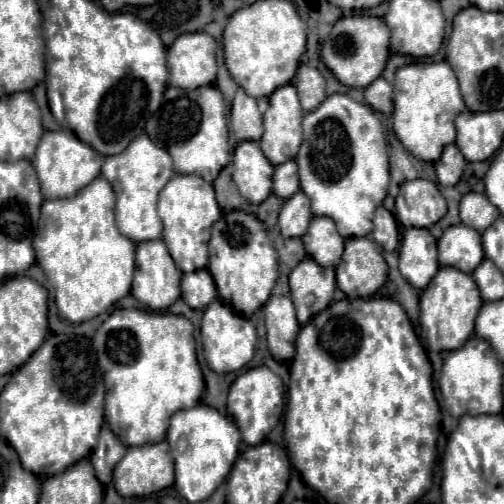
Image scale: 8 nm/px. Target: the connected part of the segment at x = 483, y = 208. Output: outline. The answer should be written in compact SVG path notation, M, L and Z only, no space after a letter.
M468 192L460 202L460 218L464 226L472 226L474 230L484 232L496 218L500 216L500 210L488 202L486 194Z

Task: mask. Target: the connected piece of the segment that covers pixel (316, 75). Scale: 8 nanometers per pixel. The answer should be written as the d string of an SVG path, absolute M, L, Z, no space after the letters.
M308 64L300 66L292 84L296 86L300 94L300 104L304 112L312 112L326 98L326 80L322 78L322 74L316 68Z

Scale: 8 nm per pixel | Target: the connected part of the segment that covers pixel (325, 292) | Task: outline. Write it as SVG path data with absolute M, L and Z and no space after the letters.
M304 258L290 272L290 296L296 306L298 322L306 326L320 310L324 310L336 290L334 268L316 266L312 258Z

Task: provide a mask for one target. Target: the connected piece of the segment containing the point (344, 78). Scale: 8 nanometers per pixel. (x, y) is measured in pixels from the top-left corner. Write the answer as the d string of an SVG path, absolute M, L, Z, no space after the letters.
M374 16L340 18L332 26L328 40L322 44L322 60L342 84L352 88L366 88L382 74L386 66L386 60L390 56L388 42L390 42L390 34L382 18L374 18Z

